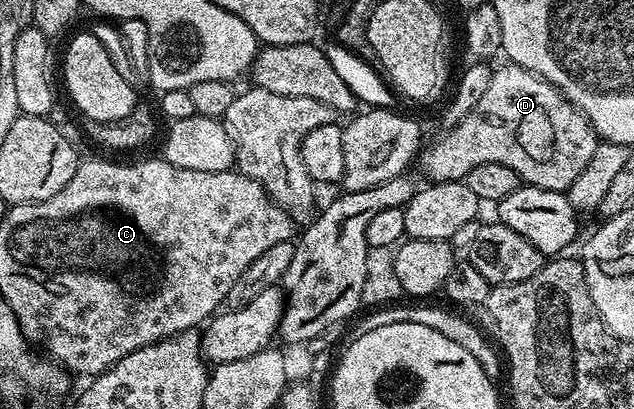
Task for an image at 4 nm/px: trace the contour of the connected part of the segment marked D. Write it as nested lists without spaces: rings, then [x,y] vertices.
[[[505,63],[502,69],[494,68],[491,87],[487,87],[483,99],[479,99],[475,107],[471,107],[471,111],[459,124],[444,131],[446,133],[438,141],[433,141],[430,145],[428,142],[419,153],[421,169],[433,183],[463,181],[467,171],[479,167],[479,163],[503,163],[503,167],[511,167],[511,171],[515,171],[515,175],[519,175],[524,184],[565,193],[591,162],[599,144],[598,135],[591,123],[554,85],[512,63]]]

